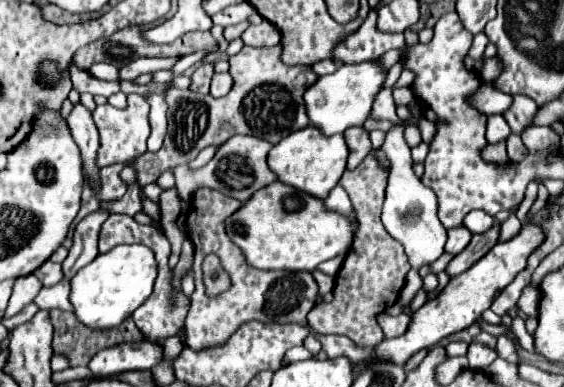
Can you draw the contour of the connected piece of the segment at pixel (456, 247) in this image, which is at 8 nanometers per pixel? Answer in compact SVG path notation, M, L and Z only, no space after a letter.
M461 224L461 226L455 226L455 228L449 228L447 230L447 244L445 244L445 252L449 254L459 254L471 240L471 232Z

